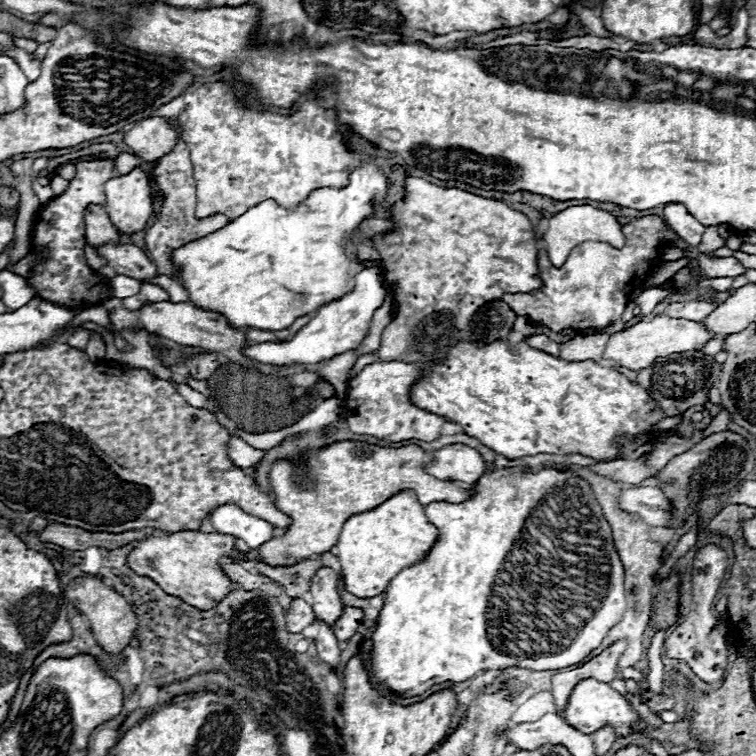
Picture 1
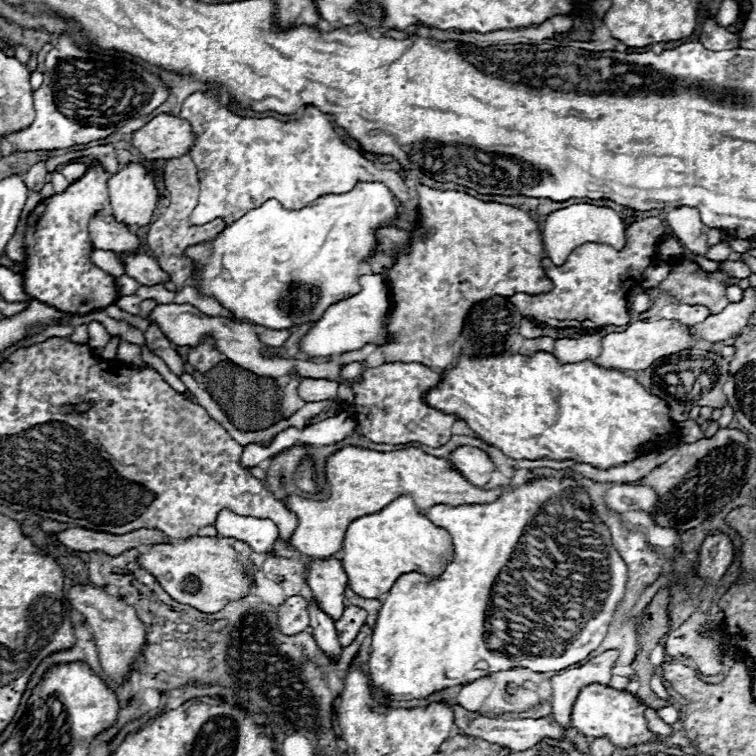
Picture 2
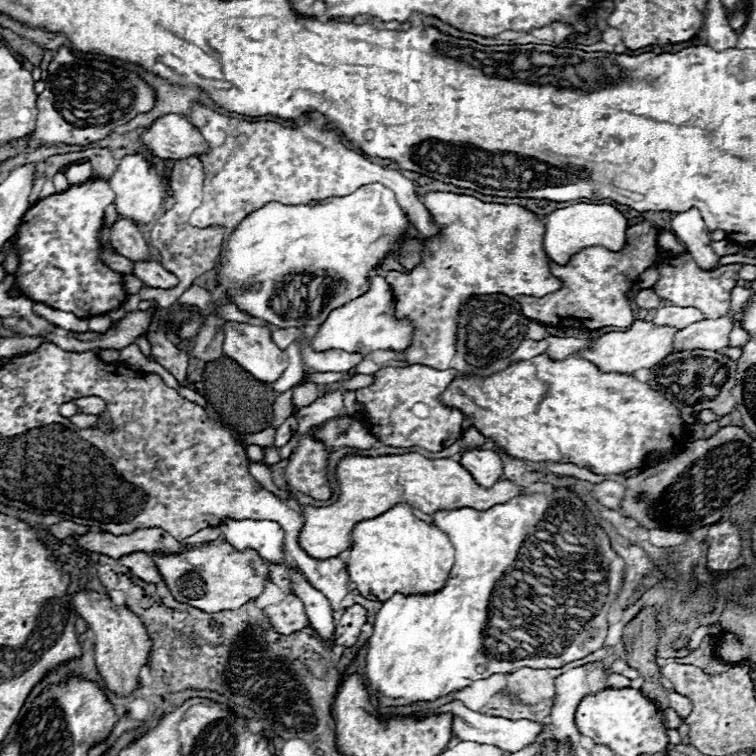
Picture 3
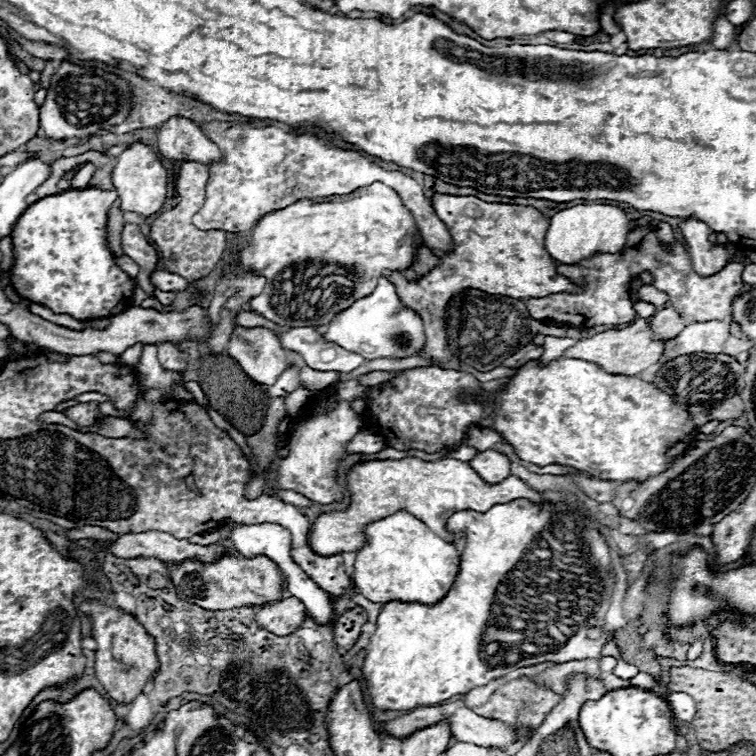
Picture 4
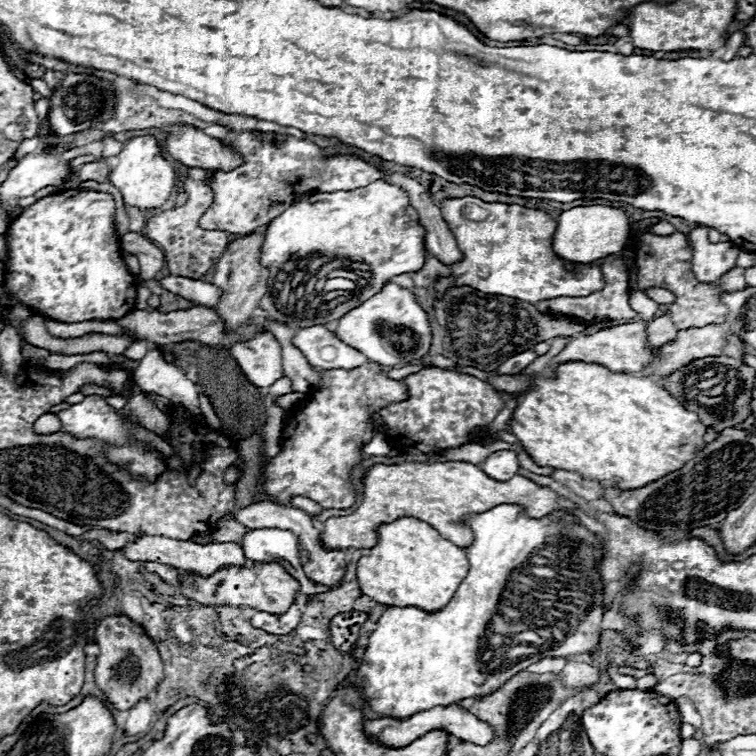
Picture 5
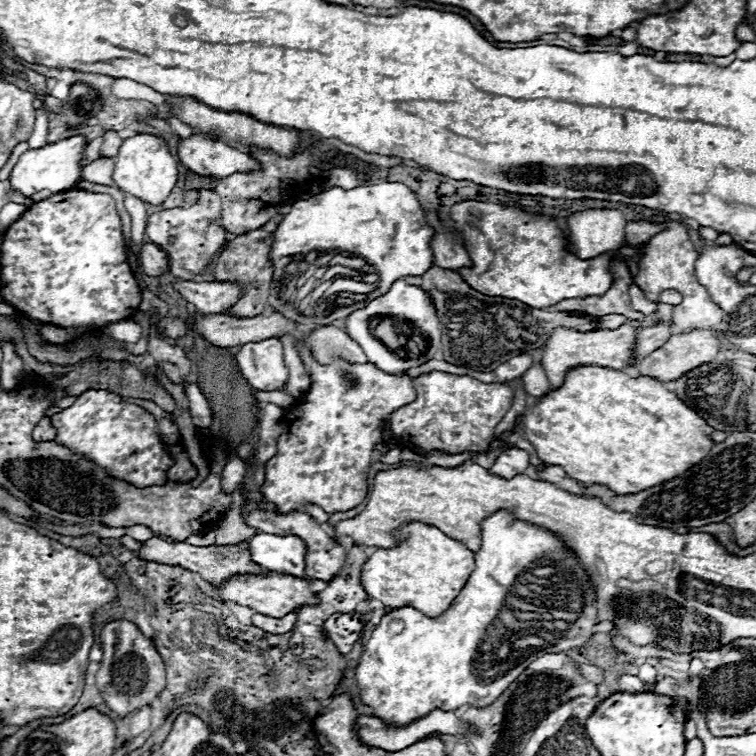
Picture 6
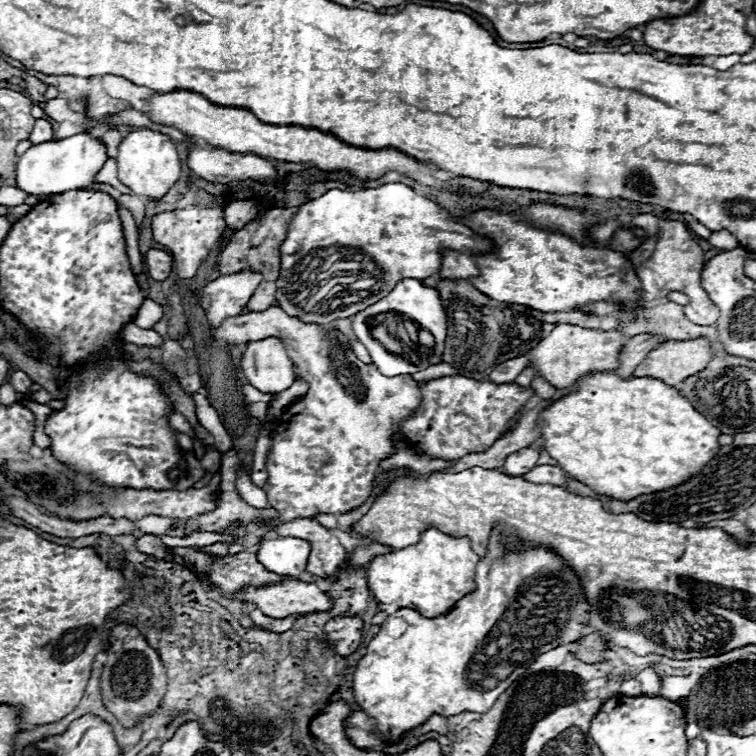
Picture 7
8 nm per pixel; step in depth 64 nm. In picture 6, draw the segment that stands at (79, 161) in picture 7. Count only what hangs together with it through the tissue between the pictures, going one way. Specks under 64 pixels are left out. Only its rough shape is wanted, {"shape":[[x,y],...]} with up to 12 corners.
{"shape":[[88,142],[26,150],[10,174],[24,196],[82,182]]}

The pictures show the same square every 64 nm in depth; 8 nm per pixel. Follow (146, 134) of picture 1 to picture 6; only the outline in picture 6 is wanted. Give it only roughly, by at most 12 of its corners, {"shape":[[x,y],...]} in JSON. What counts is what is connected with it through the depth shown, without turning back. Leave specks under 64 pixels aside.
{"shape":[[182,138],[180,162],[204,178],[260,170],[248,152],[210,140]]}

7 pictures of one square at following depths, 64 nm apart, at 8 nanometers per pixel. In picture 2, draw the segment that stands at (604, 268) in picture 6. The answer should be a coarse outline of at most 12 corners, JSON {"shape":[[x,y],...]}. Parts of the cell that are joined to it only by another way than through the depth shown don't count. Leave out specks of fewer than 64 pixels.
{"shape":[[418,186],[422,226],[386,272],[398,338],[370,367],[444,370],[464,318],[544,294],[524,210]]}

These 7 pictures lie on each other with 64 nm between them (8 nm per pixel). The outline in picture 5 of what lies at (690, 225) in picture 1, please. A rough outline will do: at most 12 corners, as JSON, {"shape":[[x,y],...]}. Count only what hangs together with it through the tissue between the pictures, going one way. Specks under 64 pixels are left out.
{"shape":[[704,226],[694,228],[692,272],[704,284],[718,284],[736,266],[740,248],[712,244]]}

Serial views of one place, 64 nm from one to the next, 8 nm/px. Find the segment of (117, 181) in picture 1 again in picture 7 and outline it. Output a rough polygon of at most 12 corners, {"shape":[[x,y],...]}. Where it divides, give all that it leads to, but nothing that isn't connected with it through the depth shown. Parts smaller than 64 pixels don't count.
{"shape":[[150,128],[118,146],[120,182],[162,198],[180,176],[174,140]]}

